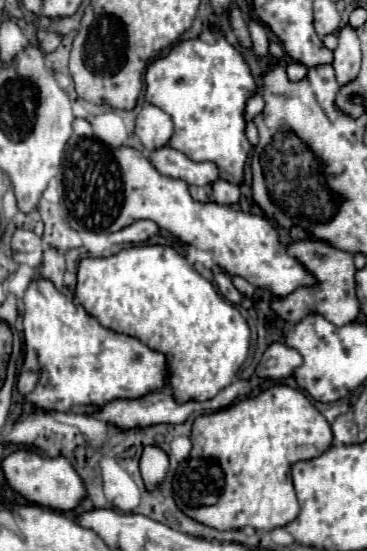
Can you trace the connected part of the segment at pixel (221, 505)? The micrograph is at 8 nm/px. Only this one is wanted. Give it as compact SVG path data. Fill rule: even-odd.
M271 386L255 398L195 418L193 450L177 468L173 492L181 512L215 530L251 526L273 530L299 514L291 466L331 448L333 432L309 398L289 386Z

